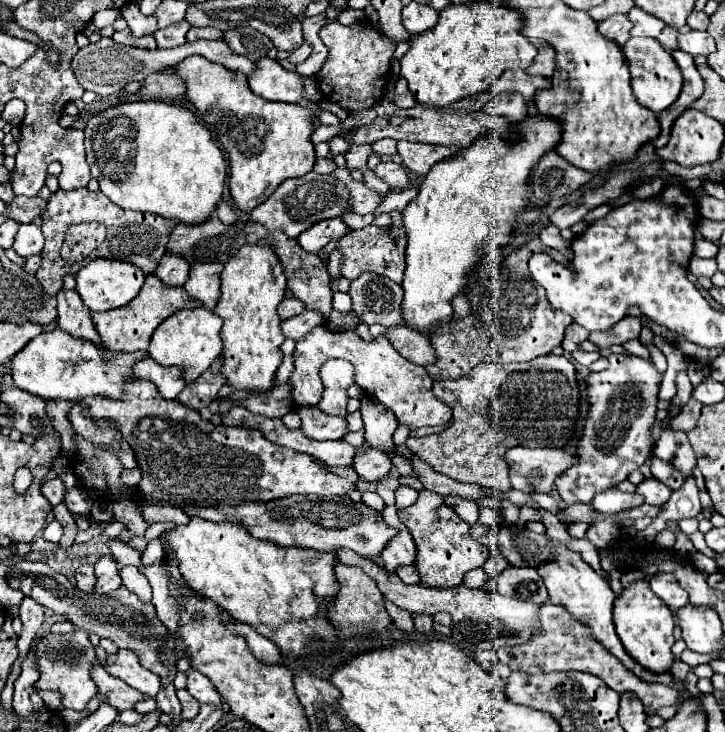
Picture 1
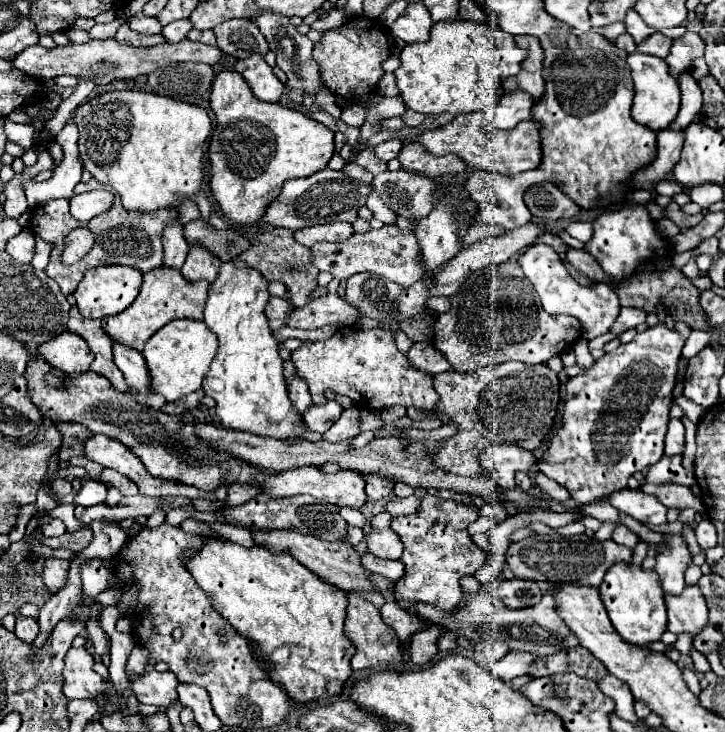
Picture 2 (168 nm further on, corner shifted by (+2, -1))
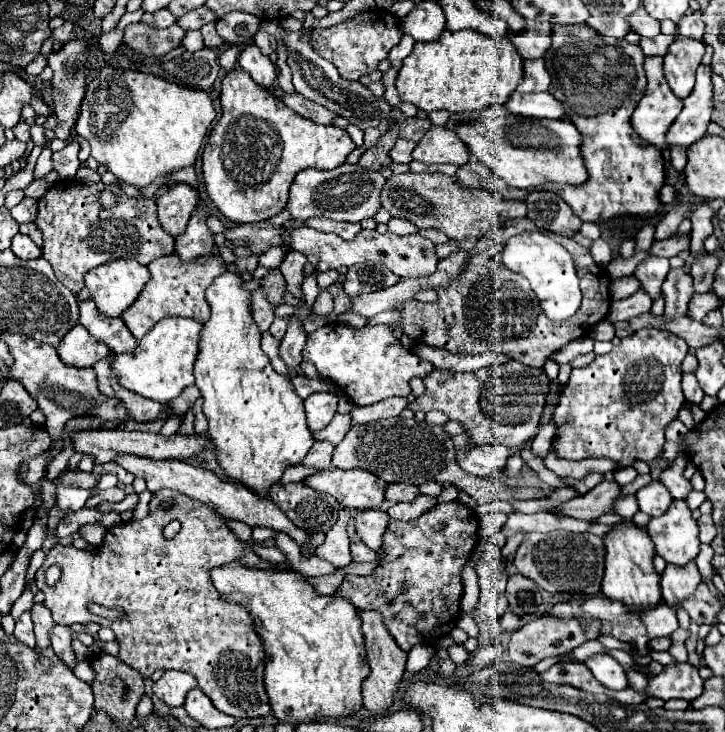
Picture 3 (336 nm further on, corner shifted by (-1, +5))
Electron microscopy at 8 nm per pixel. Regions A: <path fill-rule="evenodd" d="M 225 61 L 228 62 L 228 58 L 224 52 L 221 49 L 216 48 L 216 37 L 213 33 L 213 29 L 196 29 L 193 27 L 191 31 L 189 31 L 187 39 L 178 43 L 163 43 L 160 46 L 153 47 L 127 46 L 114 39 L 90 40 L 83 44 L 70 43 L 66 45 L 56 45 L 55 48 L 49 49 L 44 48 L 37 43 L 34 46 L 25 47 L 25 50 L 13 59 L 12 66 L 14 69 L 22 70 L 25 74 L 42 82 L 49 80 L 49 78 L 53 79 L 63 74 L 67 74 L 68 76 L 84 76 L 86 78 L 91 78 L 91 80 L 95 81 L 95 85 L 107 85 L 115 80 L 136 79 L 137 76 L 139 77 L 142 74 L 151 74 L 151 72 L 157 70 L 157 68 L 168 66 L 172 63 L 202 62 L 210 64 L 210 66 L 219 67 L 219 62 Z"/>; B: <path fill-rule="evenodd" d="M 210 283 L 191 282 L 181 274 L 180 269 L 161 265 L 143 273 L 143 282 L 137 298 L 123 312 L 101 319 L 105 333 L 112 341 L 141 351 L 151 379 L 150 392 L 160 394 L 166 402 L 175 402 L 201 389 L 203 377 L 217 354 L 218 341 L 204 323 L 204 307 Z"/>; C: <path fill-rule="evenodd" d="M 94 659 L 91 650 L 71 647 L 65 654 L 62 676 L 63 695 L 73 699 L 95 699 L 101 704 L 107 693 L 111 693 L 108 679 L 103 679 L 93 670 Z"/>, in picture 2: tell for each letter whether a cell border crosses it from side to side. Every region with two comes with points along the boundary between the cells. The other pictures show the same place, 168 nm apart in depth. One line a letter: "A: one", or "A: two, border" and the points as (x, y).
A: two, border (187, 39), (200, 41), (215, 47)
B: two, border (203, 321), (189, 318), (173, 319), (165, 323), (144, 344), (142, 351)
C: one

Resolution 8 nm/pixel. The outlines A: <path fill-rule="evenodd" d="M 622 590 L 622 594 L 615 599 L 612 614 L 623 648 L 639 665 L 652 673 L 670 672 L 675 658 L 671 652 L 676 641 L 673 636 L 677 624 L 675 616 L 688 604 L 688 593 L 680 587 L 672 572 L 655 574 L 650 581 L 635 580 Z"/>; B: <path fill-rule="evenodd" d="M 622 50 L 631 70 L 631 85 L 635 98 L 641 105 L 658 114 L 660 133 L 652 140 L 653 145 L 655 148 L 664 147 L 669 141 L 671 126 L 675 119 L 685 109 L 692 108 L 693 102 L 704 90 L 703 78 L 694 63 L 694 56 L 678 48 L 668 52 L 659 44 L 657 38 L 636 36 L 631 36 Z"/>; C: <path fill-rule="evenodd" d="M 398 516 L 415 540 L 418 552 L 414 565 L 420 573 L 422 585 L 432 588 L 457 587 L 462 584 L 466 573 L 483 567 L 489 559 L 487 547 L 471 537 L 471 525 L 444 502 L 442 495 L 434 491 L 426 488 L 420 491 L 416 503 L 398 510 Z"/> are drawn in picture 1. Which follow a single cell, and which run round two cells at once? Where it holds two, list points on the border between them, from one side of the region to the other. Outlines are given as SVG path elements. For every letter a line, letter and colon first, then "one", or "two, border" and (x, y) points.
A: two, border (648, 581), (650, 589), (661, 599), (674, 616)
B: two, border (670, 51), (672, 59), (681, 71), (682, 84), (678, 96), (667, 108), (658, 114)
C: one

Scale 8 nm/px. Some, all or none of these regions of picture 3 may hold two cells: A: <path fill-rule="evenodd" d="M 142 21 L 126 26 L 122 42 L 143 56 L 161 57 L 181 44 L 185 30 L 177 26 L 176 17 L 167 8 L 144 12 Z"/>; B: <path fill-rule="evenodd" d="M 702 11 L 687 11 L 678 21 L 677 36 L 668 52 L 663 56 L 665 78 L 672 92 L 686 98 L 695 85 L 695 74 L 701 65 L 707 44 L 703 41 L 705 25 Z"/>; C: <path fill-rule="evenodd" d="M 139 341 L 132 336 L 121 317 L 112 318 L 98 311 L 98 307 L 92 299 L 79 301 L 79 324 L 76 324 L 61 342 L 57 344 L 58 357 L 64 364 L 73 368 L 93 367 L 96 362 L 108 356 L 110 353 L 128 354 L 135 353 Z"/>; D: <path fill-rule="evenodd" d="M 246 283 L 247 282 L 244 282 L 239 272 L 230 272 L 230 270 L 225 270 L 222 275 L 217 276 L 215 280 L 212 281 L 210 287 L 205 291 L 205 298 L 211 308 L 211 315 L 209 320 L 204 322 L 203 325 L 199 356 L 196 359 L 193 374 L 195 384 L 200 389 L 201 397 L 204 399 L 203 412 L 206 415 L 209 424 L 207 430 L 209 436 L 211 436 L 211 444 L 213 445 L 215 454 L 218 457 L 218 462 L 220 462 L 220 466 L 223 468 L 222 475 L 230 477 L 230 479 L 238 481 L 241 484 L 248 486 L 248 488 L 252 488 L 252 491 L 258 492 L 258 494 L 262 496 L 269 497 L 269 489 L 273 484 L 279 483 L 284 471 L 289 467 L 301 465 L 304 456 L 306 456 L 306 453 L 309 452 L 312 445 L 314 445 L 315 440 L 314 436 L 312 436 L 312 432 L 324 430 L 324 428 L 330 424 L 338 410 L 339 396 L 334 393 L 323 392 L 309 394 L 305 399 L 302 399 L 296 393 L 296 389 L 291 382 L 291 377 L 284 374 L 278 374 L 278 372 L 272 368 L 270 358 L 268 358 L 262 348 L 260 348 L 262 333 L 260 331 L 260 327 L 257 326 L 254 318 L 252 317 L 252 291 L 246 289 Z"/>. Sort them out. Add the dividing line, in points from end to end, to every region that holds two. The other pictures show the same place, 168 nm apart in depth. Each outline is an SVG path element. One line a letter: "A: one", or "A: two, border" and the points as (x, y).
A: two, border (140, 21), (151, 27), (159, 28), (167, 27), (174, 23)
B: two, border (677, 35), (687, 34), (691, 37), (702, 39)
C: two, border (79, 324), (83, 325), (111, 352)
D: two, border (304, 399), (306, 424), (312, 431)

